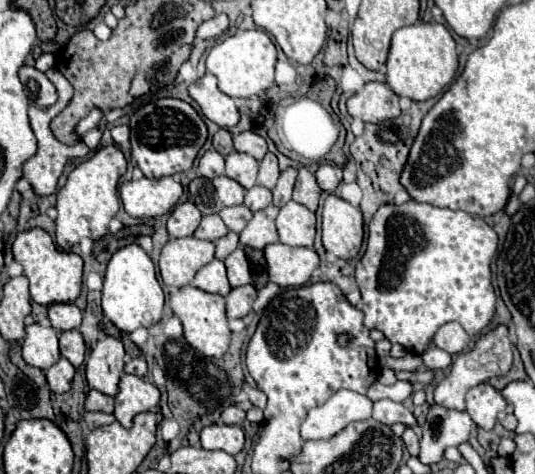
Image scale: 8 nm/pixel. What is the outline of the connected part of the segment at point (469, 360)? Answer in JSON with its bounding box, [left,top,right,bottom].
[435,325,513,411]

